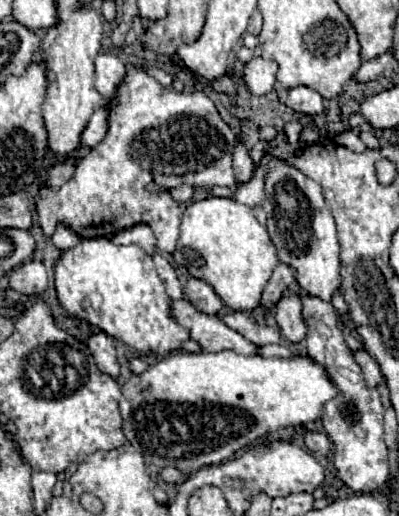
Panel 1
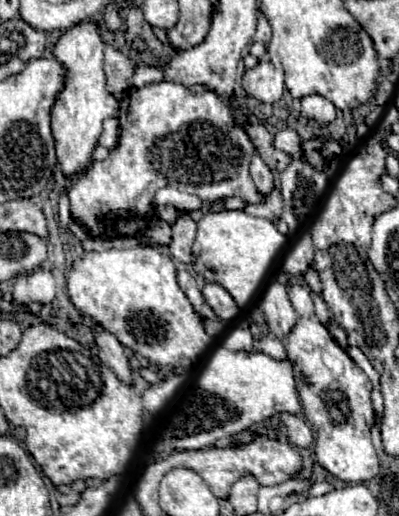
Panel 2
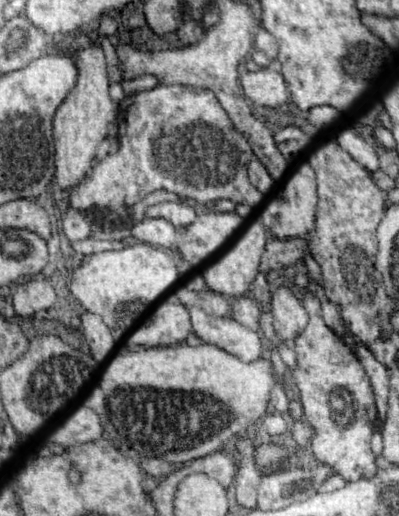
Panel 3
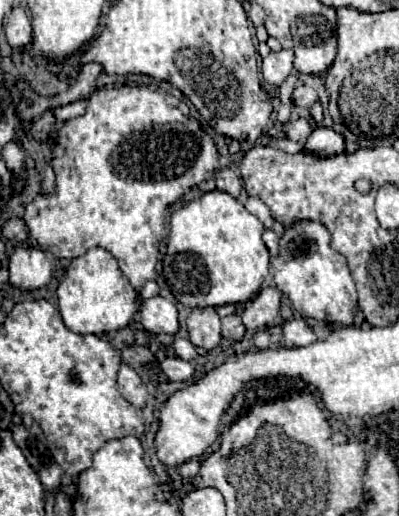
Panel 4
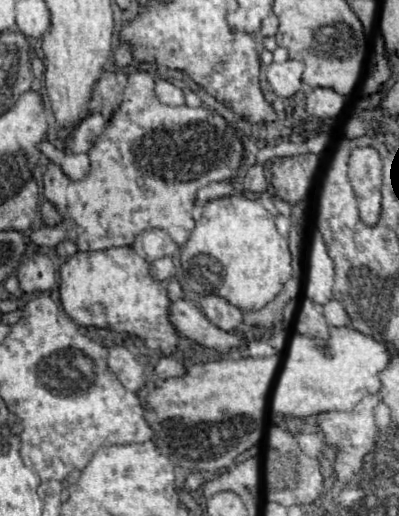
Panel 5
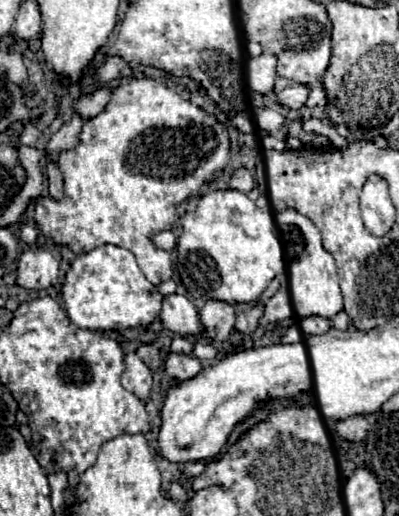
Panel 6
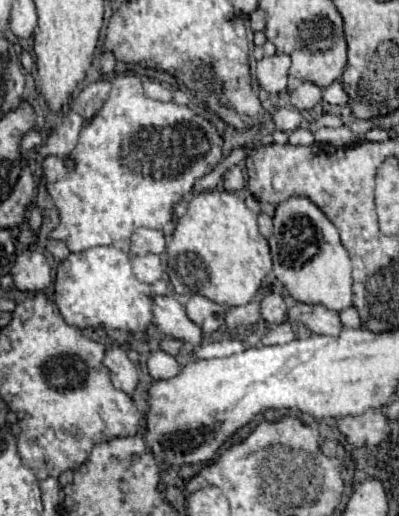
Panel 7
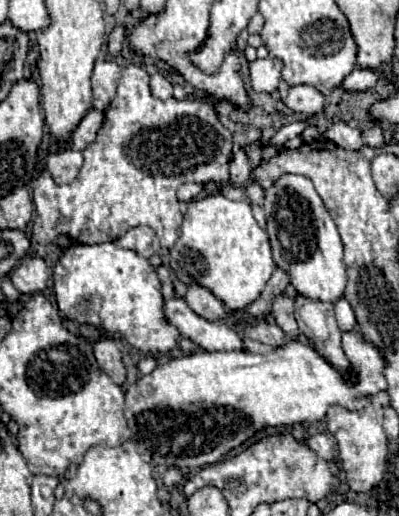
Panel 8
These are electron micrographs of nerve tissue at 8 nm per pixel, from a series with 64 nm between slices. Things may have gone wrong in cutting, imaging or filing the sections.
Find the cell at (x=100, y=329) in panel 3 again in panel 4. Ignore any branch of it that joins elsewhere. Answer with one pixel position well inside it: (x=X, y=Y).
(x=131, y=385)

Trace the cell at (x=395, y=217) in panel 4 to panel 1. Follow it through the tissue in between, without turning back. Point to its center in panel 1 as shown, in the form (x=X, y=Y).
(x=386, y=171)

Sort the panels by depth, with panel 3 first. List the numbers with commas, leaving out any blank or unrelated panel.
3, 2, 1, 8, 5, 7, 6, 4

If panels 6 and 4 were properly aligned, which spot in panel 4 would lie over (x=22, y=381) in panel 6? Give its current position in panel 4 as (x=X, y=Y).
(x=16, y=382)

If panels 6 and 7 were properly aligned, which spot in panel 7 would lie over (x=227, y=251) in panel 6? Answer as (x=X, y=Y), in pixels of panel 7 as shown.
(x=217, y=252)

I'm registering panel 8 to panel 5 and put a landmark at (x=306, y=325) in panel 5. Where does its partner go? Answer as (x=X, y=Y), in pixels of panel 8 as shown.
(x=320, y=329)

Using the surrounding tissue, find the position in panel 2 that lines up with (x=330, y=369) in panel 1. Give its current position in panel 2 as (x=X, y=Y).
(x=313, y=359)

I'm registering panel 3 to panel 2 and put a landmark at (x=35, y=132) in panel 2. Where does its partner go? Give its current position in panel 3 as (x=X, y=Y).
(x=36, y=134)

